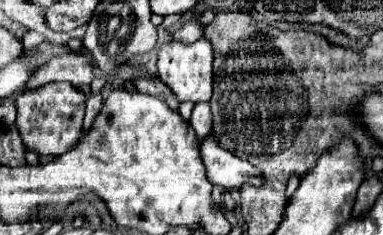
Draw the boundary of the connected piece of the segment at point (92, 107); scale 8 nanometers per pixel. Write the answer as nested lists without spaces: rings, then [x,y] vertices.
[[[93,93],[87,97],[87,113],[85,113],[85,123],[83,123],[83,131],[87,131],[87,127],[91,127],[97,111],[99,111],[99,103],[103,103],[101,93]]]

